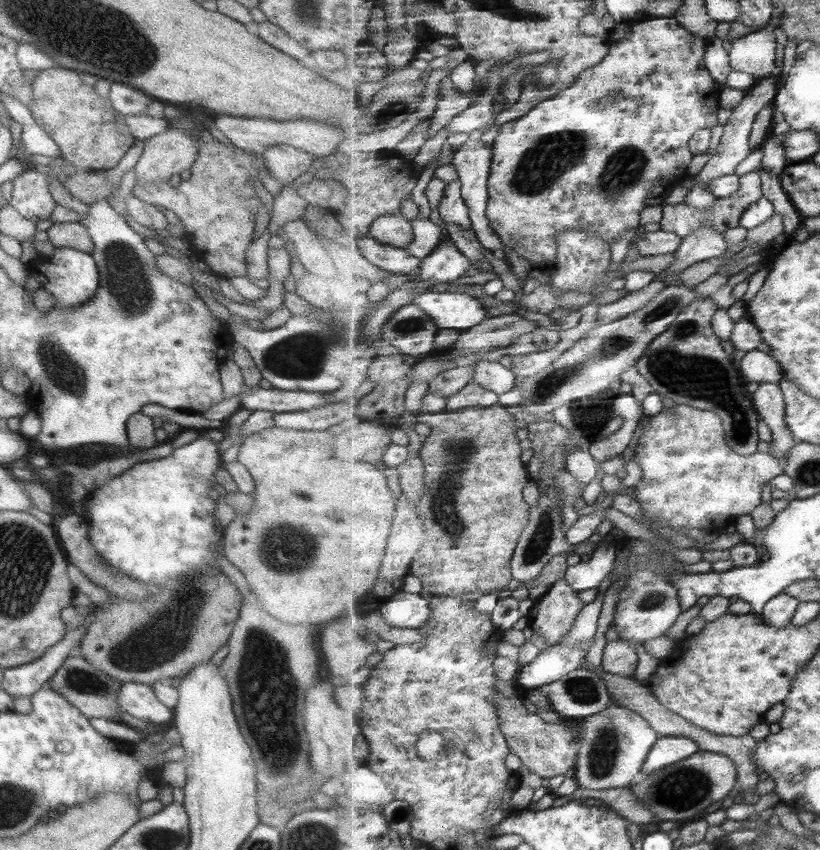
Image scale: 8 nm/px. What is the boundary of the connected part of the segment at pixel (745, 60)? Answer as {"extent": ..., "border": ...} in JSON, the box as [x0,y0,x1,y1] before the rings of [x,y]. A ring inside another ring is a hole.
{"extent":[731,30,781,82],"border":[[[768,30],[762,32],[754,31],[744,38],[737,40],[731,47],[731,65],[735,71],[742,71],[756,76],[758,82],[772,76],[772,73],[779,67],[781,52],[778,50],[778,36],[770,34]]]}

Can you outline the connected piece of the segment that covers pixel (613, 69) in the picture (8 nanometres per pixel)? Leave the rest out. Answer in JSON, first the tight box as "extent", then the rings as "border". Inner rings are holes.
{"extent":[488,16,721,270],"border":[[[676,16],[666,18],[651,18],[639,20],[638,24],[630,24],[624,30],[619,26],[610,30],[608,43],[611,45],[610,54],[595,67],[585,70],[578,82],[567,89],[562,89],[552,98],[542,101],[523,117],[507,122],[500,126],[501,131],[494,142],[494,164],[492,164],[492,176],[490,178],[490,200],[488,215],[491,226],[496,230],[509,252],[515,252],[533,264],[537,270],[543,266],[554,268],[560,254],[559,236],[570,229],[584,229],[586,233],[598,232],[606,242],[616,242],[624,234],[632,229],[642,226],[642,214],[648,208],[648,200],[656,188],[662,187],[671,191],[681,185],[692,172],[691,165],[695,156],[690,148],[690,140],[696,136],[696,132],[704,128],[716,128],[720,122],[720,89],[721,85],[715,81],[714,75],[707,67],[707,50],[710,40],[700,38],[695,32],[688,30]]]}

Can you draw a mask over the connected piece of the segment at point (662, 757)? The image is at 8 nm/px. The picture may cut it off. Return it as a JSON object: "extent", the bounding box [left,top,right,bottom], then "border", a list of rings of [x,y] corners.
{"extent":[642,735,701,775],"border":[[[670,735],[660,737],[658,743],[652,749],[642,775],[654,774],[664,768],[670,768],[672,764],[688,760],[701,750],[700,743],[693,738]]]}

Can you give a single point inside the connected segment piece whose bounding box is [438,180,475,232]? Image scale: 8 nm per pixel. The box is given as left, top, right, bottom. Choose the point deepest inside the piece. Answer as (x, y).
(454, 209)

